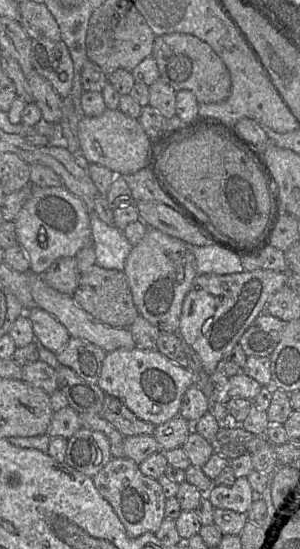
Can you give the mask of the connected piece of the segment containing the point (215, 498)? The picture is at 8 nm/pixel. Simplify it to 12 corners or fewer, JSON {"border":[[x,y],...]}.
{"border":[[246,477],[214,485],[214,508],[246,514],[257,494]]}

